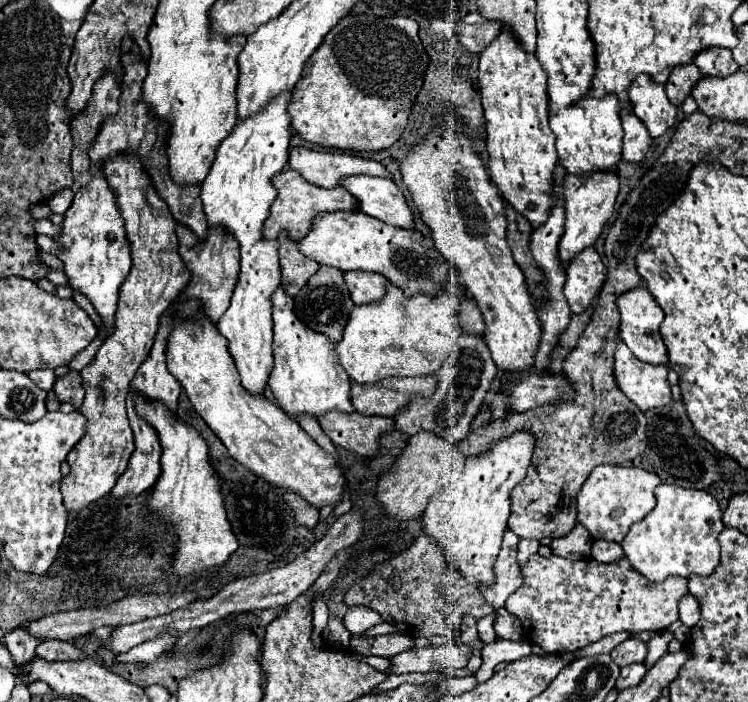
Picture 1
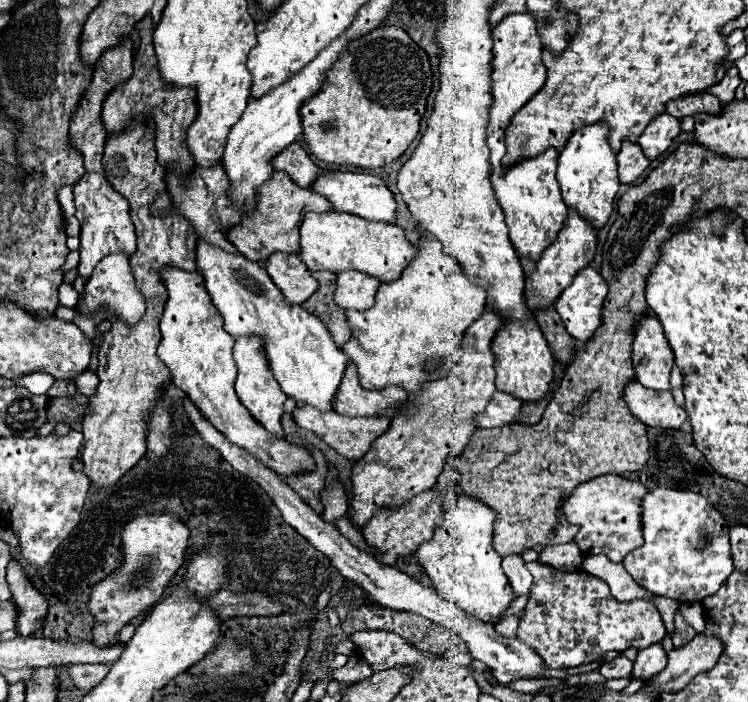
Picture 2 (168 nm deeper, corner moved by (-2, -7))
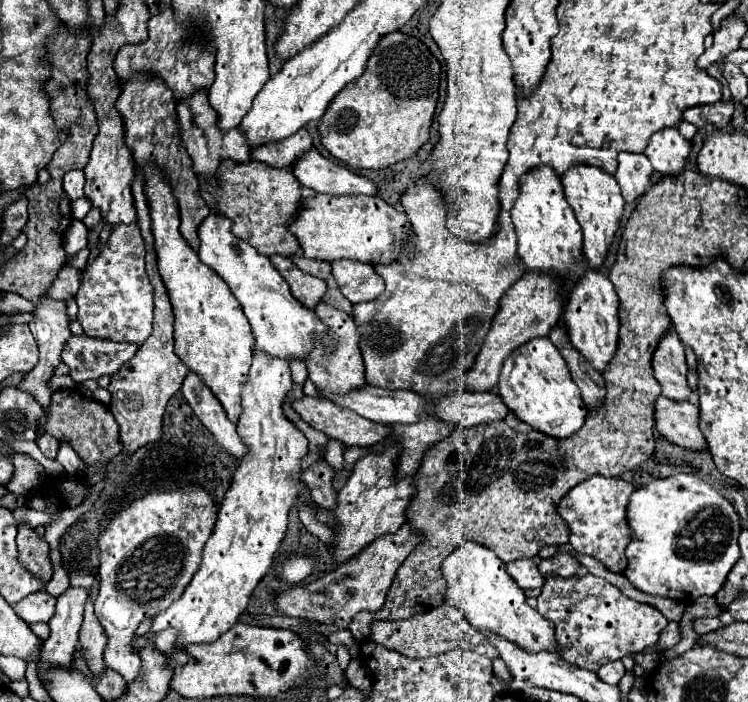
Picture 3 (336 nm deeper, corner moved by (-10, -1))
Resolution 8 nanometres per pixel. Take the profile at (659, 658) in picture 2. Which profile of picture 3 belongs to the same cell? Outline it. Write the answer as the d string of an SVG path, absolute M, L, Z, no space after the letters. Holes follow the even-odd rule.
M670 622L670 624L666 626L666 630L660 634L656 646L658 646L658 650L662 652L662 650L668 650L668 648L674 648L674 646L678 644L678 640L680 640L678 624L676 624L676 622Z

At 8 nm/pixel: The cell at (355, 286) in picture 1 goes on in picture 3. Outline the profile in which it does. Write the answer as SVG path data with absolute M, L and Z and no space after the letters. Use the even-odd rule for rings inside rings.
M356 260L332 262L332 274L338 282L340 292L352 302L372 302L384 292L384 280L376 274L372 264Z

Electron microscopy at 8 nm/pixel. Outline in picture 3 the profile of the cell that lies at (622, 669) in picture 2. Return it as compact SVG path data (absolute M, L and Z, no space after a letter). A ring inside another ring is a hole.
M616 660L616 662L608 662L608 664L604 664L600 670L598 670L598 676L604 680L604 682L608 682L608 684L618 684L620 682L620 678L624 676L624 664L622 664L622 660Z

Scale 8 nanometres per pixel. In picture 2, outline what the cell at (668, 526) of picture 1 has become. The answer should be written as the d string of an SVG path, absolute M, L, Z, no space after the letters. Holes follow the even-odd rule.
M656 488L642 498L644 544L624 558L626 572L654 596L674 598L680 604L702 602L732 574L728 524L724 516L700 494L690 490Z

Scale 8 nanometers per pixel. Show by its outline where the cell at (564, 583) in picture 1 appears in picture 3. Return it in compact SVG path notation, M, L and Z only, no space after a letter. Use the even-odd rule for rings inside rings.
M548 574L536 610L554 624L554 636L562 658L572 666L594 672L606 662L650 648L668 626L668 620L658 608L624 596L616 586L594 574L582 578L556 578Z

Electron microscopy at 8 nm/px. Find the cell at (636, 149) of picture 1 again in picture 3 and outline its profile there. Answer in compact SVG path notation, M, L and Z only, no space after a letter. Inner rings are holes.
M622 152L618 156L618 170L614 176L622 188L622 196L626 202L632 202L640 194L644 194L652 172L654 170L652 170L652 164L648 162L646 154Z

